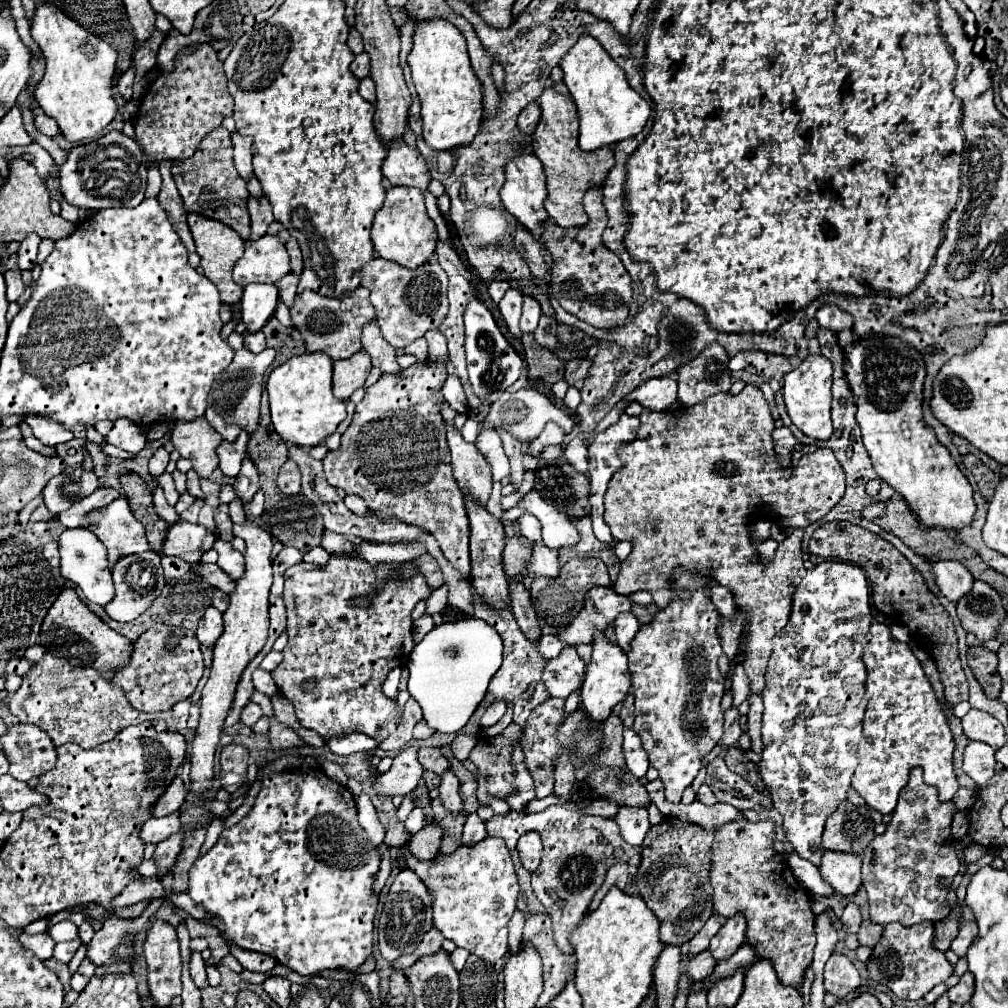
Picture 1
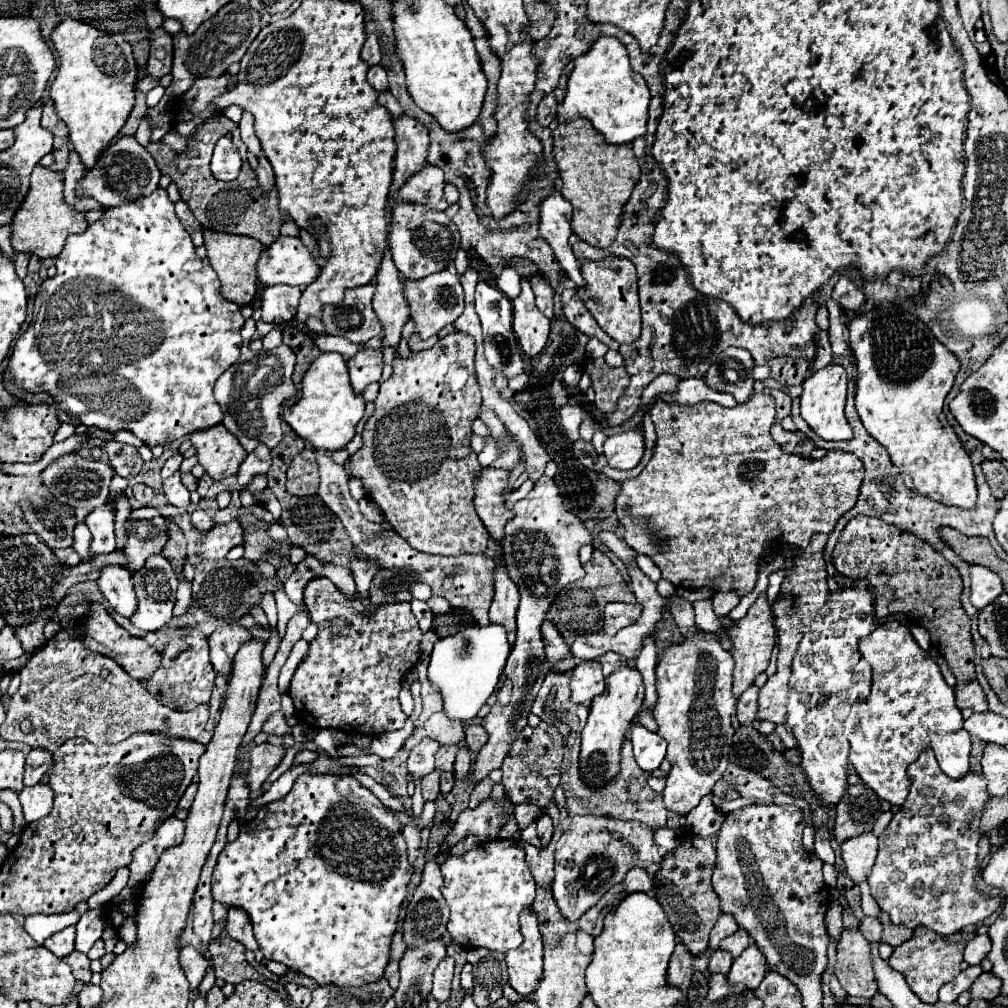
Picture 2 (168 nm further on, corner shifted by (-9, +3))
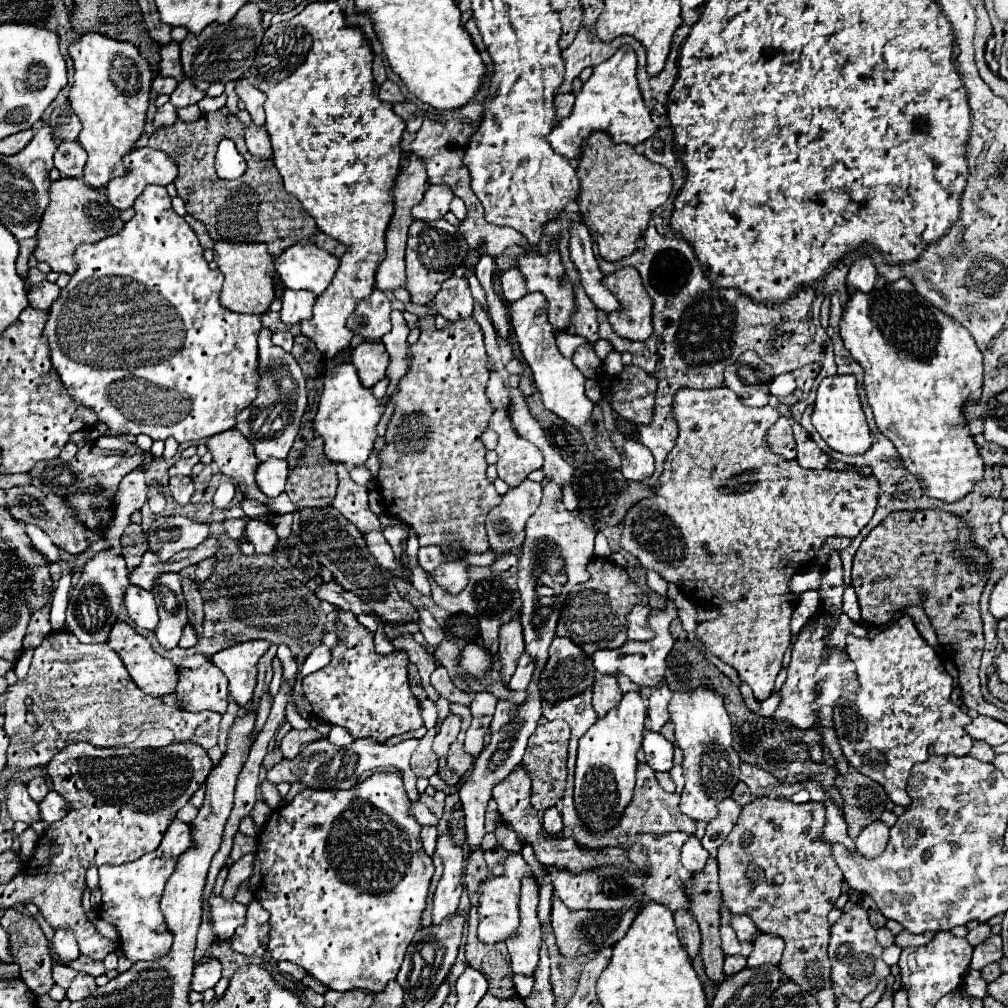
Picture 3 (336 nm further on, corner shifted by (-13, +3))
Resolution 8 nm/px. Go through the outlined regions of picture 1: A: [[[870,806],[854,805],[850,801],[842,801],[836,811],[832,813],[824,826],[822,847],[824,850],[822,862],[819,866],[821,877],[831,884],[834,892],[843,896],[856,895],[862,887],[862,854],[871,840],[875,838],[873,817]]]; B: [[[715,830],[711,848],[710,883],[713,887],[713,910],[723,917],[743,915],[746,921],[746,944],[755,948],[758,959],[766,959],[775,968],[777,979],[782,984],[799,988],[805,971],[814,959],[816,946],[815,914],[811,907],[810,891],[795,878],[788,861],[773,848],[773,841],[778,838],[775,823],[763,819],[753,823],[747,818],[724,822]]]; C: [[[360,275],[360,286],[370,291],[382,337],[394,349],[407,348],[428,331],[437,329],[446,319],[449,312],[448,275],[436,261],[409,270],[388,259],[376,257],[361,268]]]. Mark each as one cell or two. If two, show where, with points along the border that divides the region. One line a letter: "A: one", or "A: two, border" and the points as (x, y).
A: two, border (824, 850), (853, 852), (861, 856)
B: one
C: one

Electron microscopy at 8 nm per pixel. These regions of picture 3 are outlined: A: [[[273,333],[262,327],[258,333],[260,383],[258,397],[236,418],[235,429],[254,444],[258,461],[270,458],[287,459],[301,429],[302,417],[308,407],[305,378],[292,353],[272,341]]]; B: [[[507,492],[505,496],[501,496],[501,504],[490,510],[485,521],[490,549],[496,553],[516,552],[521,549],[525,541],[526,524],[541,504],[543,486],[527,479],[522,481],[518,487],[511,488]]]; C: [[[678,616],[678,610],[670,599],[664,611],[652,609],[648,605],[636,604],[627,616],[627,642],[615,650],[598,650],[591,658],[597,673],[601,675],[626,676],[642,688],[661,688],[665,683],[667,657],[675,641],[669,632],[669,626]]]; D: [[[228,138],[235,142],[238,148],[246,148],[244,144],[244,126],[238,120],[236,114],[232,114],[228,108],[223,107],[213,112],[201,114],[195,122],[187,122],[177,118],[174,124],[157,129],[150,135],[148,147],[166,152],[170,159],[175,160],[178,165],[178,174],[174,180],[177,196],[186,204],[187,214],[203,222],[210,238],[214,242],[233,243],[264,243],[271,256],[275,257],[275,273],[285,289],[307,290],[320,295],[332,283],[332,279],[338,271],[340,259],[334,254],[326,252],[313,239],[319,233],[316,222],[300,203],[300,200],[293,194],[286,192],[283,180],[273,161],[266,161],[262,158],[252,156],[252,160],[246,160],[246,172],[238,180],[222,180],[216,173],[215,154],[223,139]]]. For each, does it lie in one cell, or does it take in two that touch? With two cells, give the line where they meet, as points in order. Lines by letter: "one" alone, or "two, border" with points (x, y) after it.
A: one
B: one
C: two, border (652, 609), (648, 616), (648, 623), (654, 631), (654, 636), (645, 641), (627, 640)
D: two, border (312, 241), (298, 241), (275, 257)

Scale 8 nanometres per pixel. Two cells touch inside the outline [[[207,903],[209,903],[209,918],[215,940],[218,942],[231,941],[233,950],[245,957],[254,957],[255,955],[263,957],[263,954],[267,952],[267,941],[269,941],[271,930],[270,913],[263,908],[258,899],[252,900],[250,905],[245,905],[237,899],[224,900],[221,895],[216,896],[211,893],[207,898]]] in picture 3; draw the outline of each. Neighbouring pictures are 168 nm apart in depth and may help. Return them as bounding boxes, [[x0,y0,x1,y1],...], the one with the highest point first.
[[207,893,247,942],[231,899,271,957]]

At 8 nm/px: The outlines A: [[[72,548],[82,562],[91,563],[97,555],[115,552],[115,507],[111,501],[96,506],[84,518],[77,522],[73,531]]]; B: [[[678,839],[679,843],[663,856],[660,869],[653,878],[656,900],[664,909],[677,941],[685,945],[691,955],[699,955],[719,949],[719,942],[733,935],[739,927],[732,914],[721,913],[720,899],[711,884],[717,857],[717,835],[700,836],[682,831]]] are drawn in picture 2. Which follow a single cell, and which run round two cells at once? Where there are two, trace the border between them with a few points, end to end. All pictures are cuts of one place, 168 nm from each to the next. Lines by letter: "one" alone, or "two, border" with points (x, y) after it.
A: two, border (83, 521), (92, 538), (89, 551), (95, 556)
B: two, border (721, 913), (709, 932), (709, 949)

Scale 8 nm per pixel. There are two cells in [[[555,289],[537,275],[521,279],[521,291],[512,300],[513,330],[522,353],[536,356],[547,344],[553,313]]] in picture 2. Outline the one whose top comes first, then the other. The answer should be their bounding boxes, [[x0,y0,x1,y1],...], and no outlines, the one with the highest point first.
[[529,275,555,319],[512,279,550,356]]

